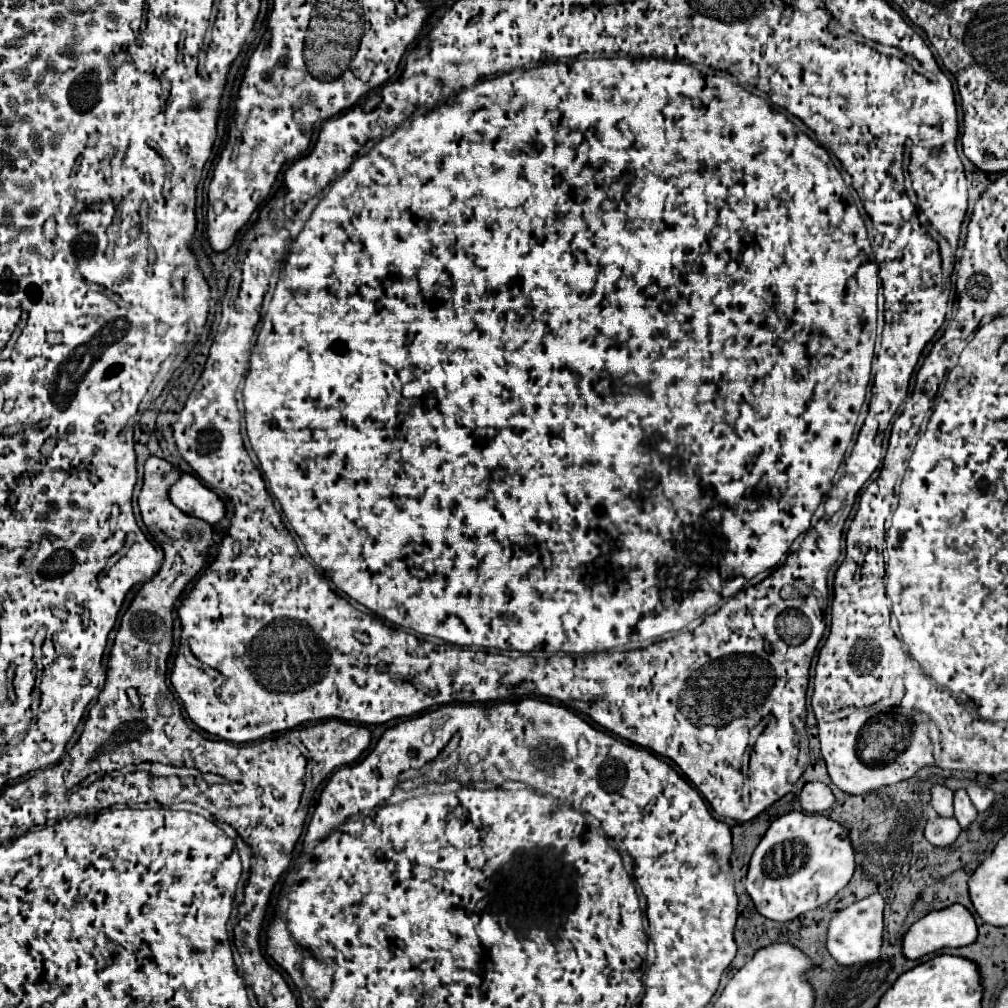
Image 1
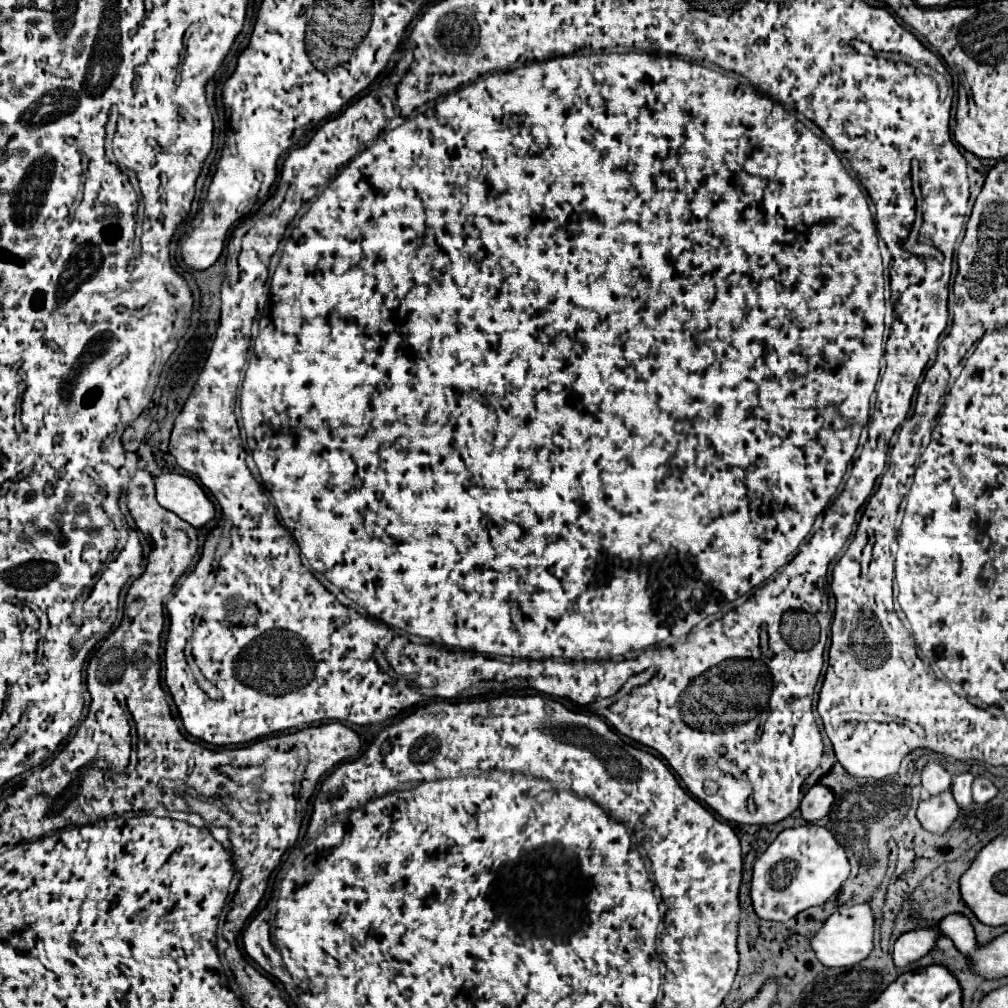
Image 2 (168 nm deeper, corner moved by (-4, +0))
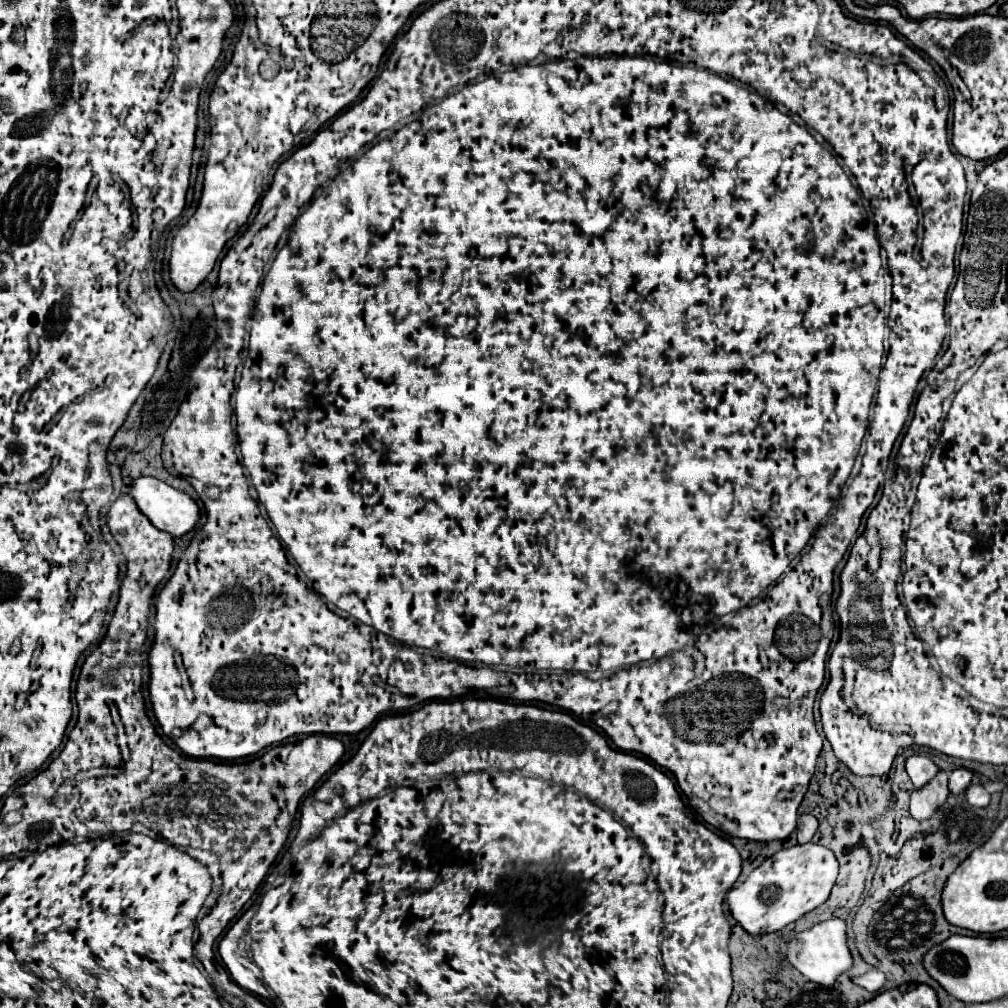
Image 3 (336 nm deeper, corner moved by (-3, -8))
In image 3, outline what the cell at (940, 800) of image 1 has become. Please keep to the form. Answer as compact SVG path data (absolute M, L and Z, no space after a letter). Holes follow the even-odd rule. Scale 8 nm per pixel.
M914 754L914 756L906 758L906 772L908 772L912 784L916 788L920 788L920 786L924 786L926 782L930 782L936 776L938 766L930 758Z

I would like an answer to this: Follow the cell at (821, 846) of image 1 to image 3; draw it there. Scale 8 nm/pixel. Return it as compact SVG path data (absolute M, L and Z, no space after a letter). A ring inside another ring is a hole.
M802 844L792 846L788 850L780 850L762 862L742 884L734 886L728 896L728 908L732 918L748 932L748 934L768 934L778 932L784 926L796 922L806 912L818 908L830 896L830 890L838 876L838 860L836 856L818 844Z

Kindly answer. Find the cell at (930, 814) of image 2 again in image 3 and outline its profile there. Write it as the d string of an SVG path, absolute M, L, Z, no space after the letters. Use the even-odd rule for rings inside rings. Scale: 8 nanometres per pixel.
M944 770L930 780L930 784L924 784L922 788L914 790L910 796L910 814L916 820L930 818L948 798L948 774Z

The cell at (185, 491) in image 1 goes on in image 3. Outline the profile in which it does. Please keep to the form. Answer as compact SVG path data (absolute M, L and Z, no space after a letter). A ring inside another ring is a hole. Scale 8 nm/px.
M142 476L142 478L134 480L134 484L130 488L130 494L132 494L138 510L162 532L168 532L172 536L184 536L198 522L198 506L196 506L196 502L188 494L164 484L162 480Z

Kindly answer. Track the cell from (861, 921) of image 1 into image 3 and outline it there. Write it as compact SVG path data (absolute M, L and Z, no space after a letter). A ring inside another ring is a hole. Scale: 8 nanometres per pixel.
M832 918L796 934L786 948L786 960L810 982L830 988L836 978L852 966L852 954L846 946L846 922Z

